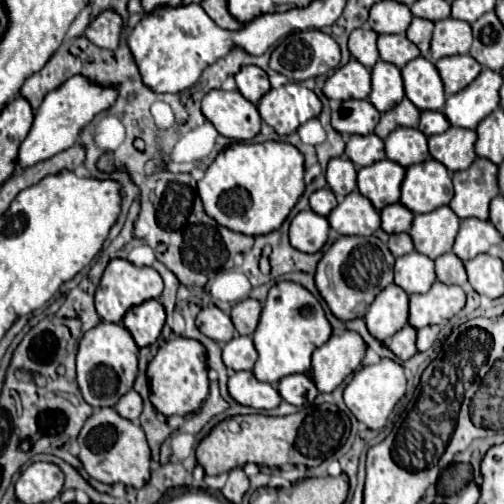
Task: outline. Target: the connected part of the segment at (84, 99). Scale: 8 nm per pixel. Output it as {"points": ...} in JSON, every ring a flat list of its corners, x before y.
{"points":[[72,75,68,81,64,81,64,85,60,85,60,89,54,89,52,93,48,93,48,97,44,97,42,105,34,113,32,129,20,145,18,165,20,167,34,165,38,161,44,161,44,159,72,147,74,143,78,143,80,131,98,113,108,111,114,105,114,101,116,101,116,89,112,89,112,85,108,85,108,87,92,85,92,81,88,81,88,77]]}

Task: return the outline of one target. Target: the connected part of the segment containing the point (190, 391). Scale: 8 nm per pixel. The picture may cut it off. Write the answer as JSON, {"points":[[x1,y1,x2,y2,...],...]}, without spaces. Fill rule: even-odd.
{"points":[[176,337,164,343,154,359,148,363,146,375,150,379,150,401,152,405,166,417,172,415,188,415,200,409,204,399,208,397,208,375,206,375,206,349,200,341,188,337]]}

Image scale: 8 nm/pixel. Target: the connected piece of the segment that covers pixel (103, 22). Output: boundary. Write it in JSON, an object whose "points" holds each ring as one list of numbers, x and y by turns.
{"points":[[104,9,92,19,92,23,84,29,82,35,94,45,114,51,114,49,118,49,118,41,120,41,120,35,122,35,122,25,124,25,122,17,116,11]]}

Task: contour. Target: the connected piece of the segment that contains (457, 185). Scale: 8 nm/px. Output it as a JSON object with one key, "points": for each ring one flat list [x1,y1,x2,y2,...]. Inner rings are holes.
{"points":[[476,157,468,169,452,173,452,181,454,197,450,209,460,219,486,219,490,201,500,193,498,167,488,159]]}

